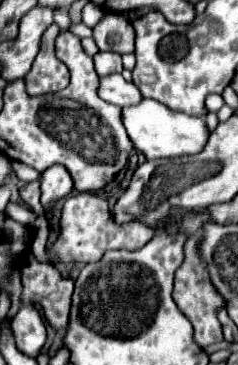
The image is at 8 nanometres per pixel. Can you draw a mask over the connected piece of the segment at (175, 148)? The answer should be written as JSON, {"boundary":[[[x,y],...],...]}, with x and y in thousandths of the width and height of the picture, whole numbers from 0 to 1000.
{"boundary":[[[605,268],[571,290],[513,296],[513,340],[580,416],[613,427],[613,438],[655,433],[739,433],[739,427],[798,427],[832,422],[874,378],[874,351],[857,323],[807,323],[765,307],[731,307],[706,290],[672,285],[664,274]]]}

